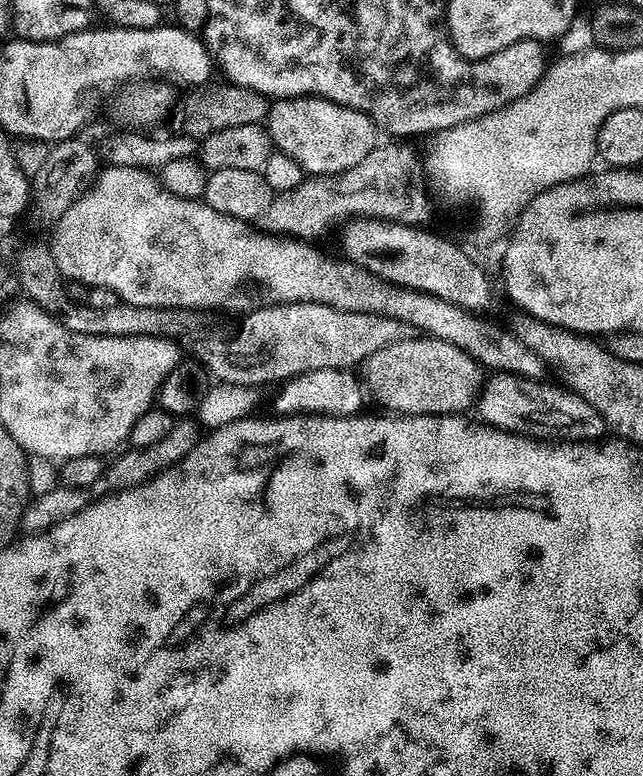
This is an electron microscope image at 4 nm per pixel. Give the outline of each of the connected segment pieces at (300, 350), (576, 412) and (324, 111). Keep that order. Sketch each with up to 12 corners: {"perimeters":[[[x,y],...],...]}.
{"perimeters":[[[325,304],[255,308],[198,341],[213,381],[249,390],[352,370],[405,321]],[[497,372],[474,405],[503,432],[596,442],[602,414],[577,392]],[[273,99],[266,131],[305,174],[336,176],[378,143],[366,114]]]}

